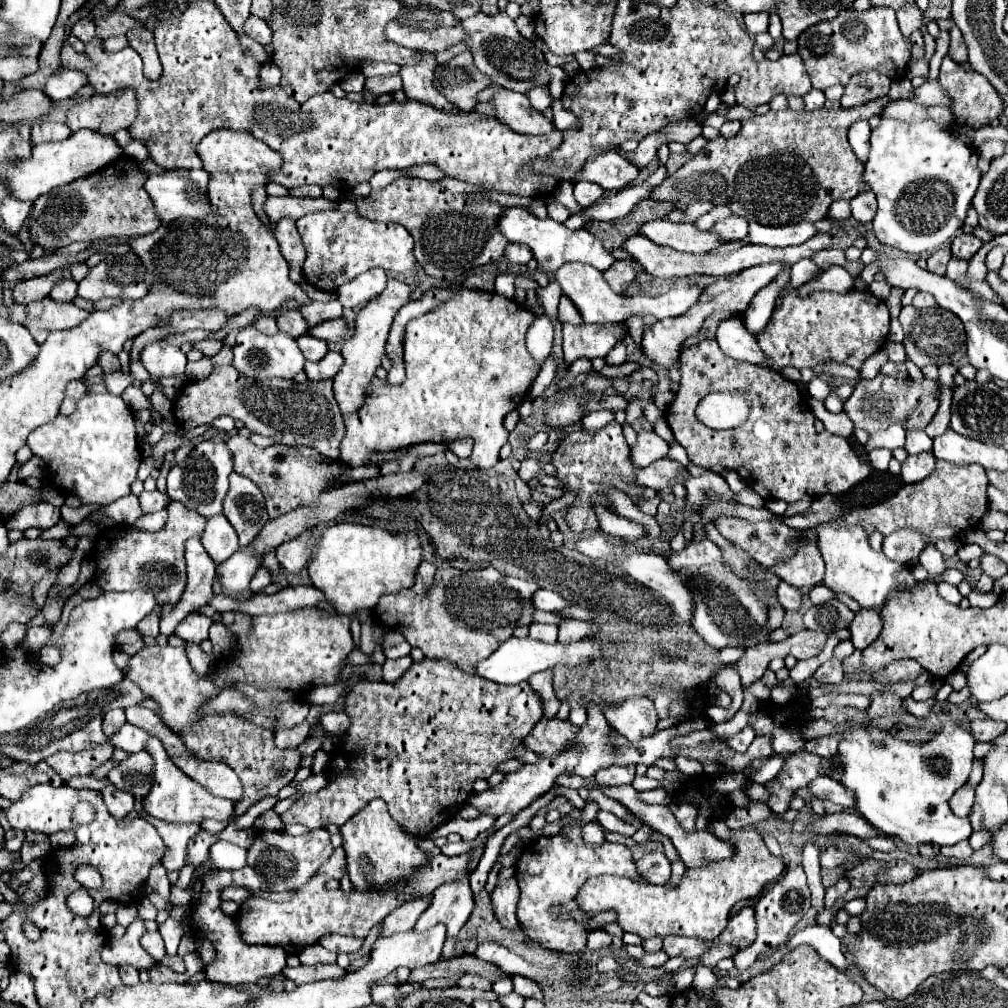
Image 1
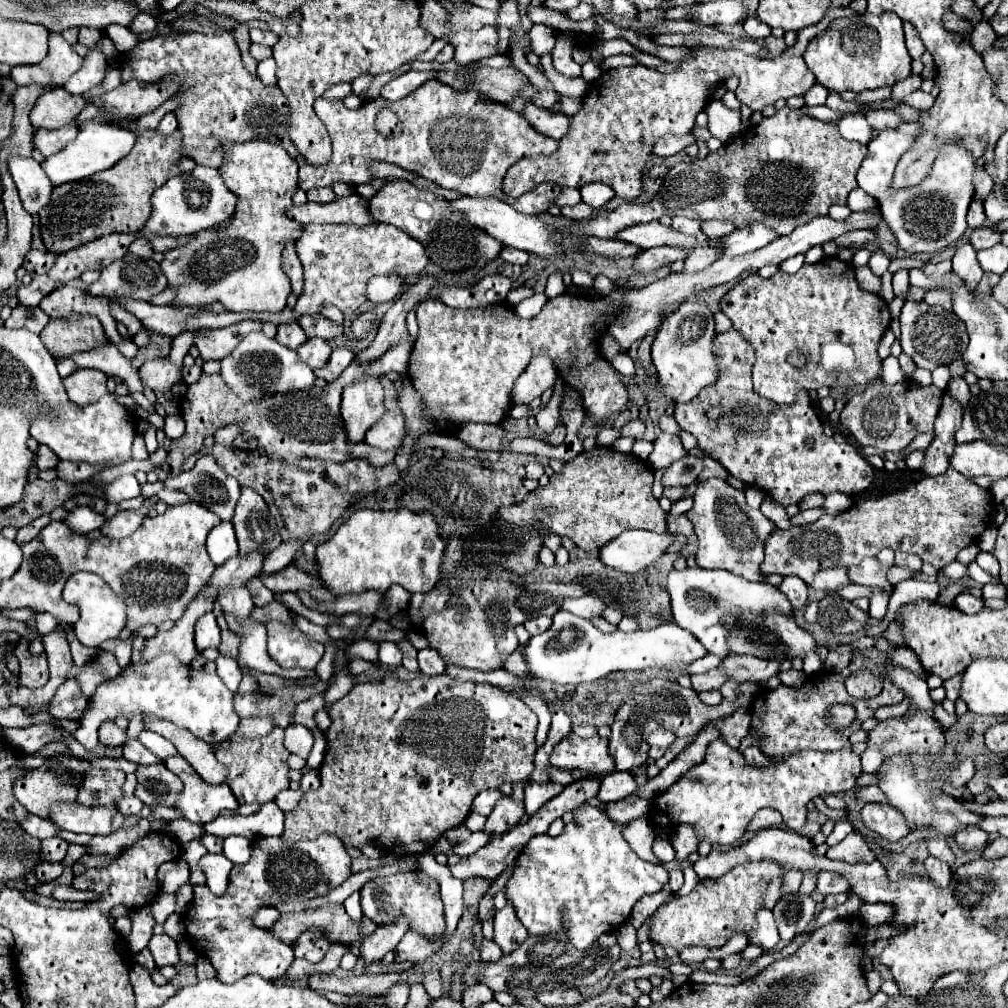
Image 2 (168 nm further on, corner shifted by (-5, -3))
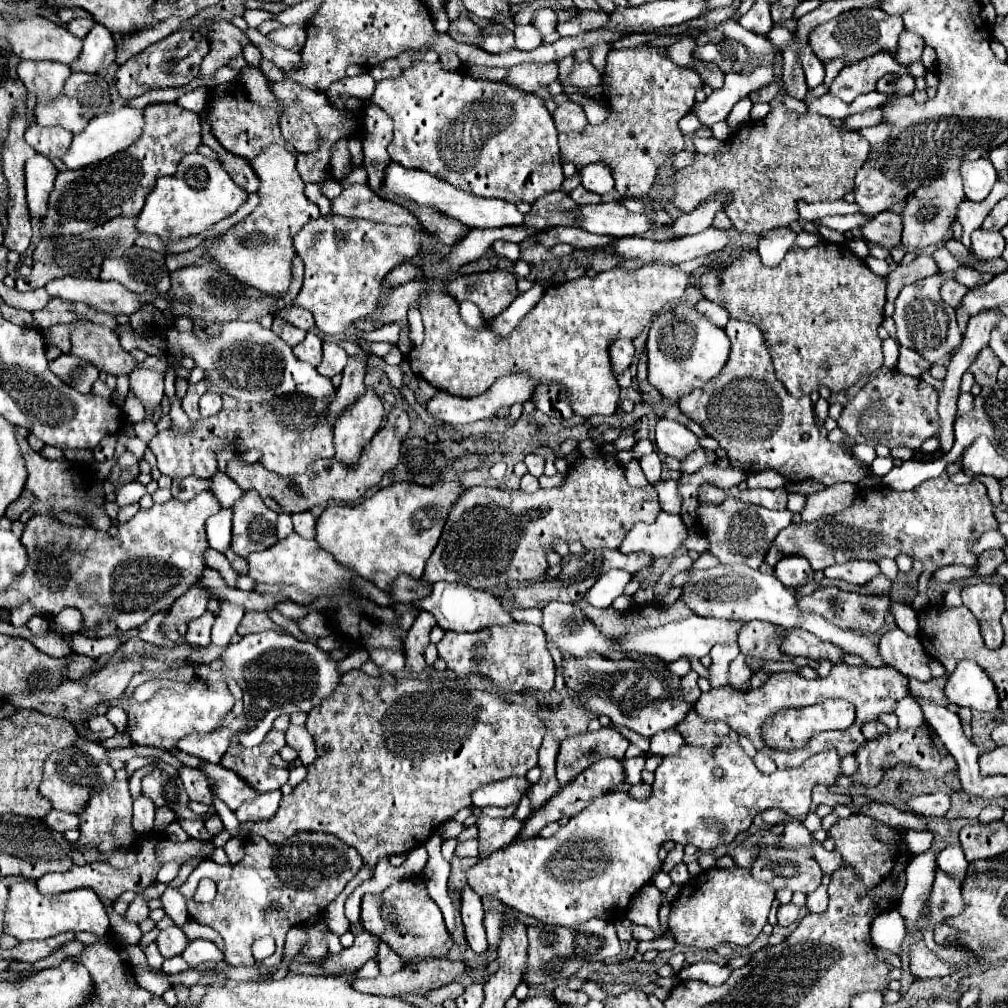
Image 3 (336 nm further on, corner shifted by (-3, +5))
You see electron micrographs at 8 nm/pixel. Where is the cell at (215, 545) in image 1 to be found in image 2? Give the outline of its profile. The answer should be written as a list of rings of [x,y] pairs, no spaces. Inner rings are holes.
[[[221,522],[215,526],[207,536],[207,552],[215,566],[221,566],[227,562],[227,558],[233,558],[237,552],[237,536],[231,522]]]

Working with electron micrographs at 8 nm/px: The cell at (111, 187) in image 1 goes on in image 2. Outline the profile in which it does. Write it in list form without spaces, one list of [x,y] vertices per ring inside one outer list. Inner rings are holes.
[[[149,130],[137,138],[131,154],[127,154],[123,160],[119,160],[113,168],[103,170],[91,178],[85,178],[79,182],[69,182],[69,184],[53,188],[51,202],[47,206],[43,206],[43,210],[39,212],[41,238],[43,238],[45,248],[49,252],[63,254],[63,252],[69,252],[81,244],[87,244],[87,242],[97,240],[101,236],[107,236],[107,234],[129,234],[129,232],[141,230],[147,224],[147,220],[151,218],[149,198],[151,198],[153,190],[157,186],[161,186],[163,180],[169,180],[175,174],[179,174],[179,168],[177,168],[179,160],[181,160],[181,134],[179,134],[179,130],[175,130],[167,138],[161,136],[157,130]]]

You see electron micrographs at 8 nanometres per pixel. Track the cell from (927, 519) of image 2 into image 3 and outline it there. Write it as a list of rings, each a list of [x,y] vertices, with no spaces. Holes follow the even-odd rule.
[[[943,472],[939,478],[925,480],[911,492],[897,492],[885,486],[857,496],[847,510],[835,516],[813,524],[799,522],[787,526],[774,539],[765,562],[775,566],[787,554],[803,554],[813,570],[823,570],[851,558],[877,562],[879,558],[907,554],[913,560],[921,560],[927,570],[951,565],[974,567],[977,557],[971,552],[971,544],[983,532],[997,528],[999,522],[985,486],[981,482],[959,486]]]

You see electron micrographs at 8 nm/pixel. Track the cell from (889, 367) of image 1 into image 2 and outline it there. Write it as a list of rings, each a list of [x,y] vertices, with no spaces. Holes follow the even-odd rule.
[[[887,356],[887,358],[883,360],[883,382],[887,382],[887,384],[897,384],[897,382],[903,382],[903,380],[907,380],[907,376],[905,376],[905,372],[901,370],[899,360],[893,358],[893,356]]]

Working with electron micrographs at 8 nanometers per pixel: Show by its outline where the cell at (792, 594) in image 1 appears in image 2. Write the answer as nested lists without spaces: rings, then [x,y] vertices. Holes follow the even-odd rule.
[[[785,576],[785,580],[779,584],[779,590],[787,596],[795,610],[807,606],[807,584],[803,580],[795,576]]]

